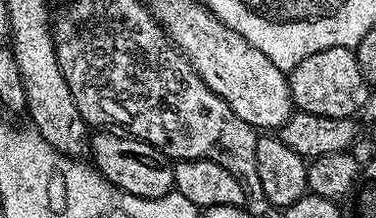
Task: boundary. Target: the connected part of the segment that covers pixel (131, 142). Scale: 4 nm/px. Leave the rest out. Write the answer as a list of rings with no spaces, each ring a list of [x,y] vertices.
[[[101,131],[89,139],[89,151],[93,155],[92,166],[100,171],[110,185],[144,199],[158,199],[174,190],[173,163],[168,155],[128,133],[113,131]]]

